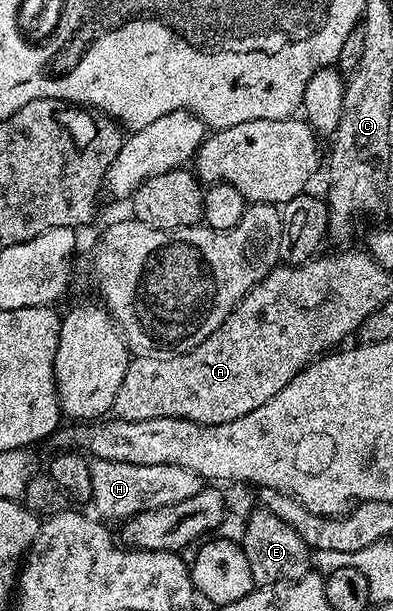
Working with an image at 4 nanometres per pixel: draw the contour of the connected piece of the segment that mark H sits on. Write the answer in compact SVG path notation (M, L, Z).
M93 459L91 507L104 512L103 519L123 522L134 514L161 508L190 498L204 487L204 481L196 472L180 466L134 466L126 462L110 462Z

